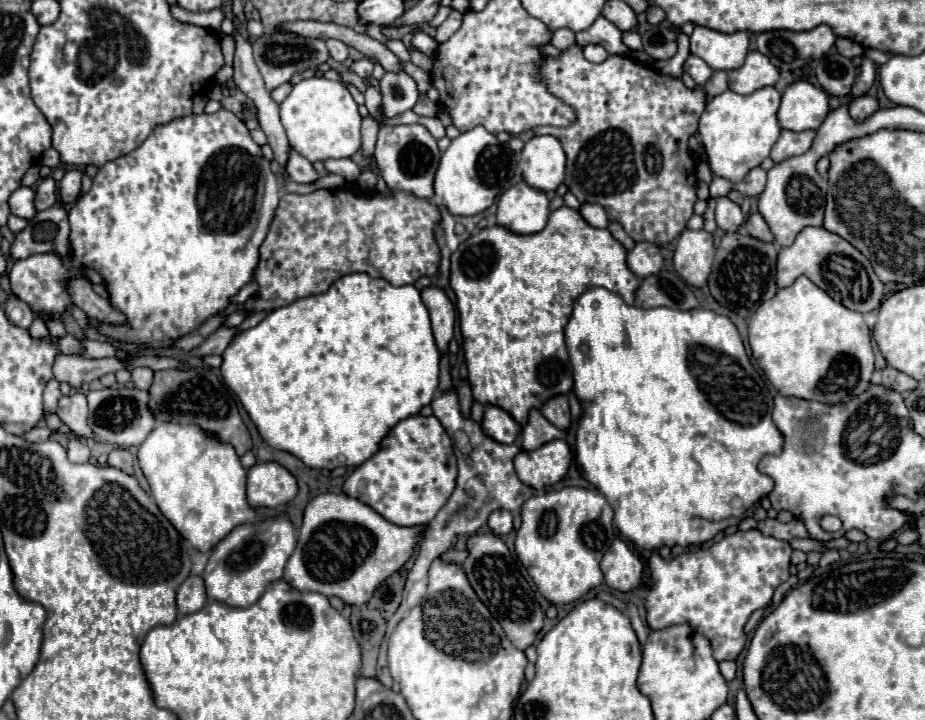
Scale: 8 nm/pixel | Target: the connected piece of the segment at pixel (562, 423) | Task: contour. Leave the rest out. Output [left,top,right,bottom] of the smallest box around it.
[540,395,570,429]

